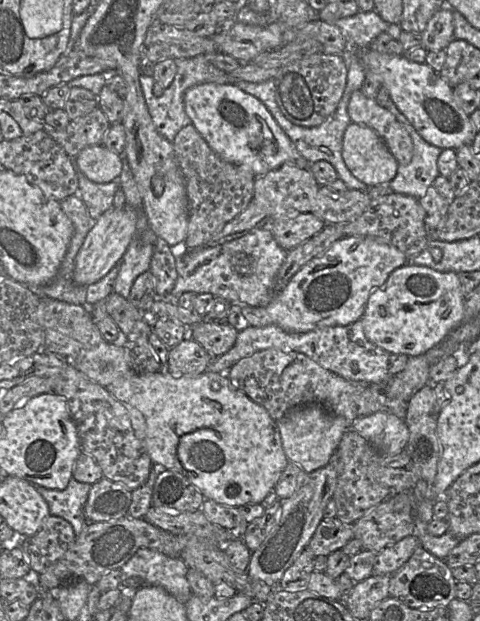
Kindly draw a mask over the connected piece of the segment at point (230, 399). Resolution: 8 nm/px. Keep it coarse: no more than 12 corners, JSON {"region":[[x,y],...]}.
{"region":[[133,373],[153,464],[205,499],[260,504],[289,462],[225,373]]}

